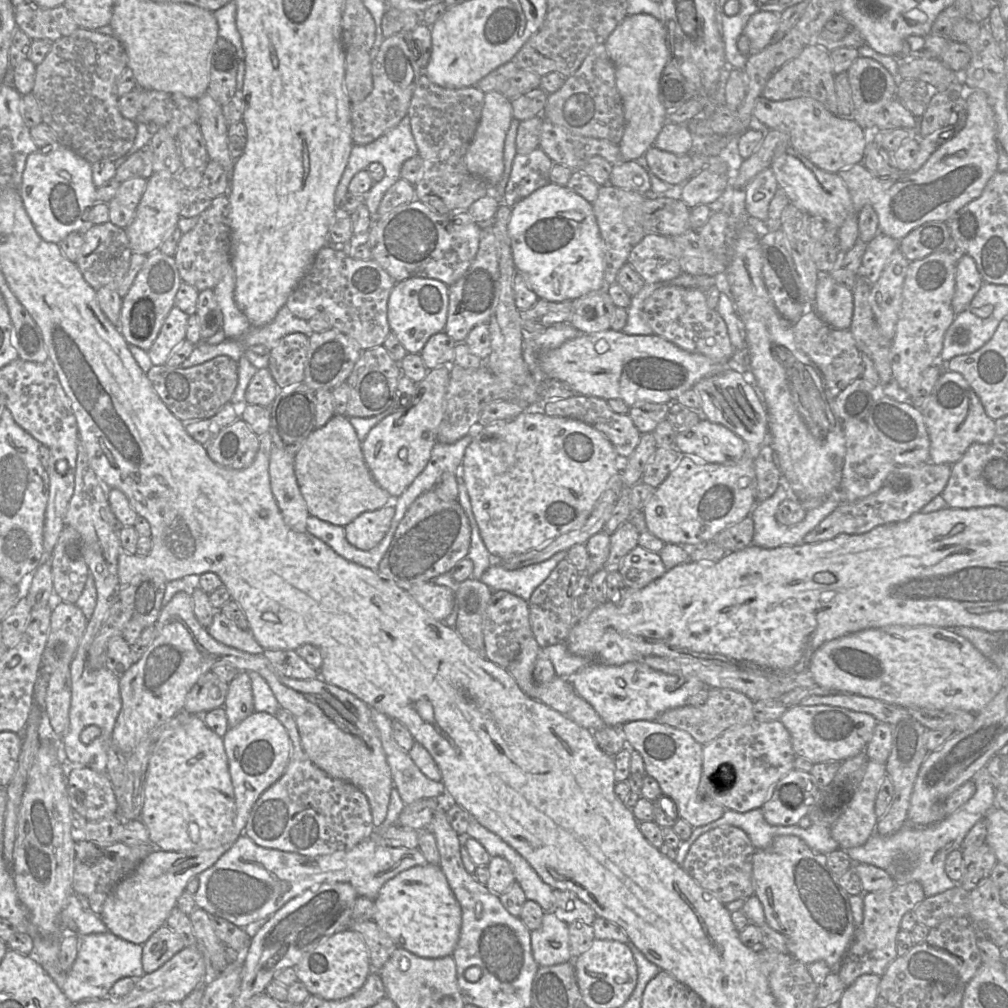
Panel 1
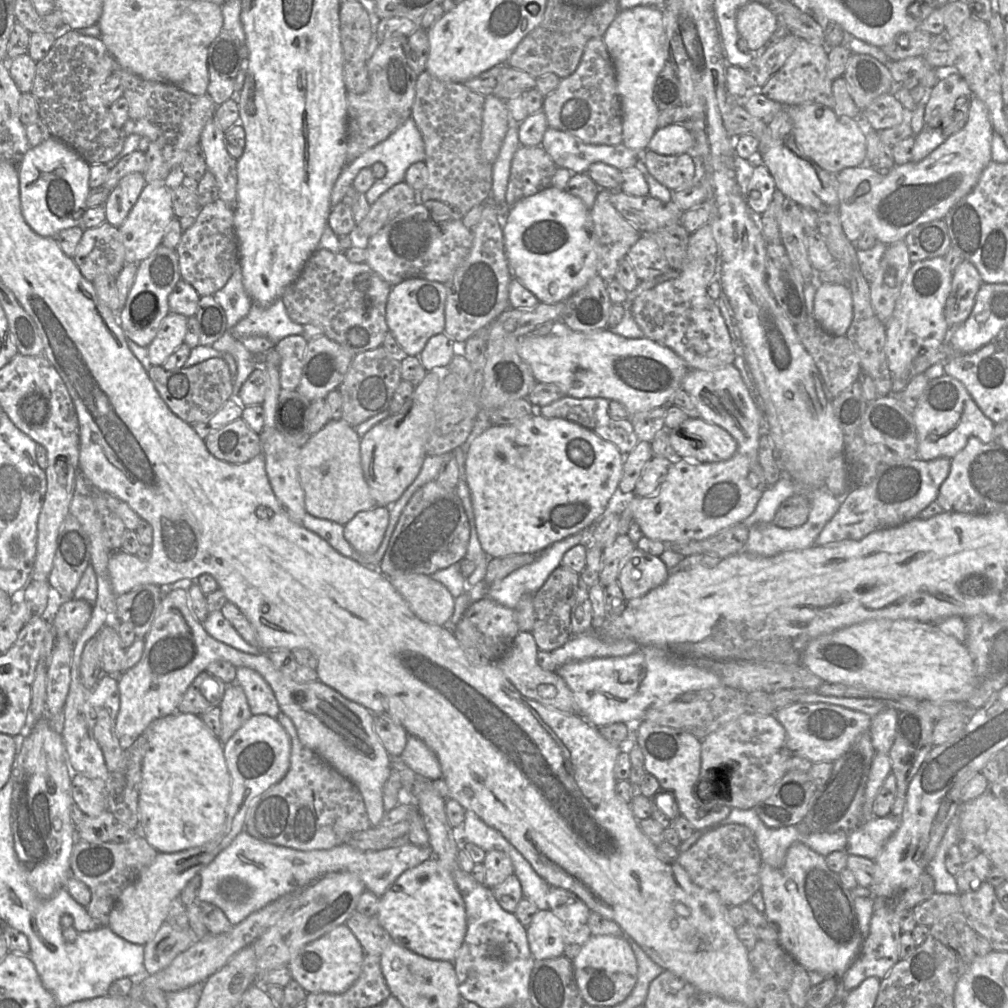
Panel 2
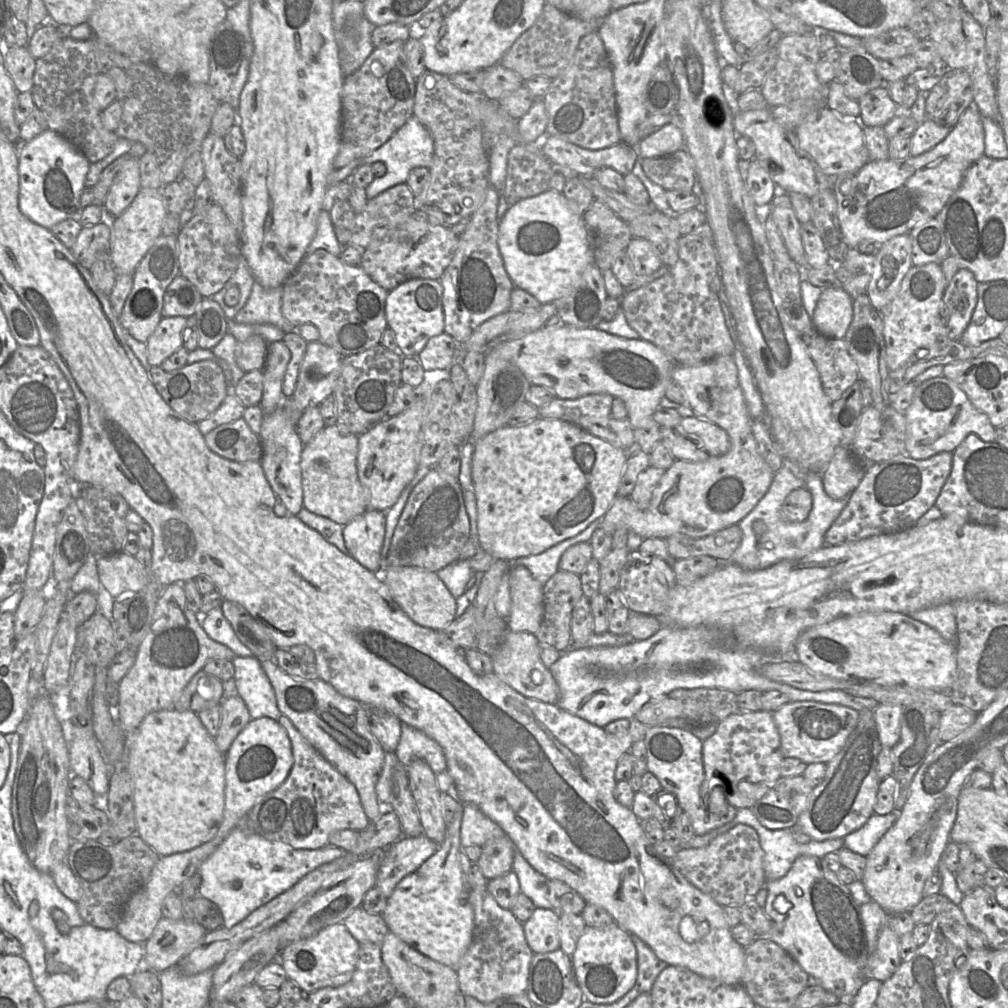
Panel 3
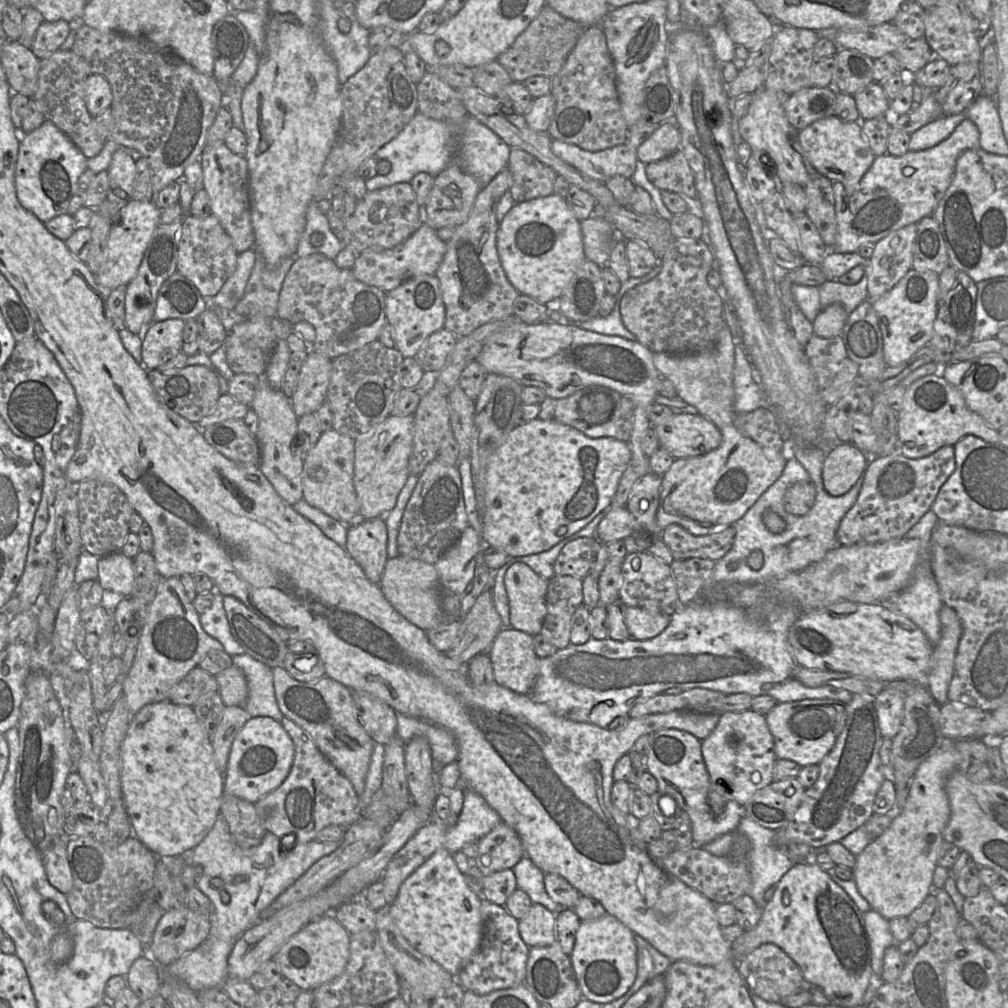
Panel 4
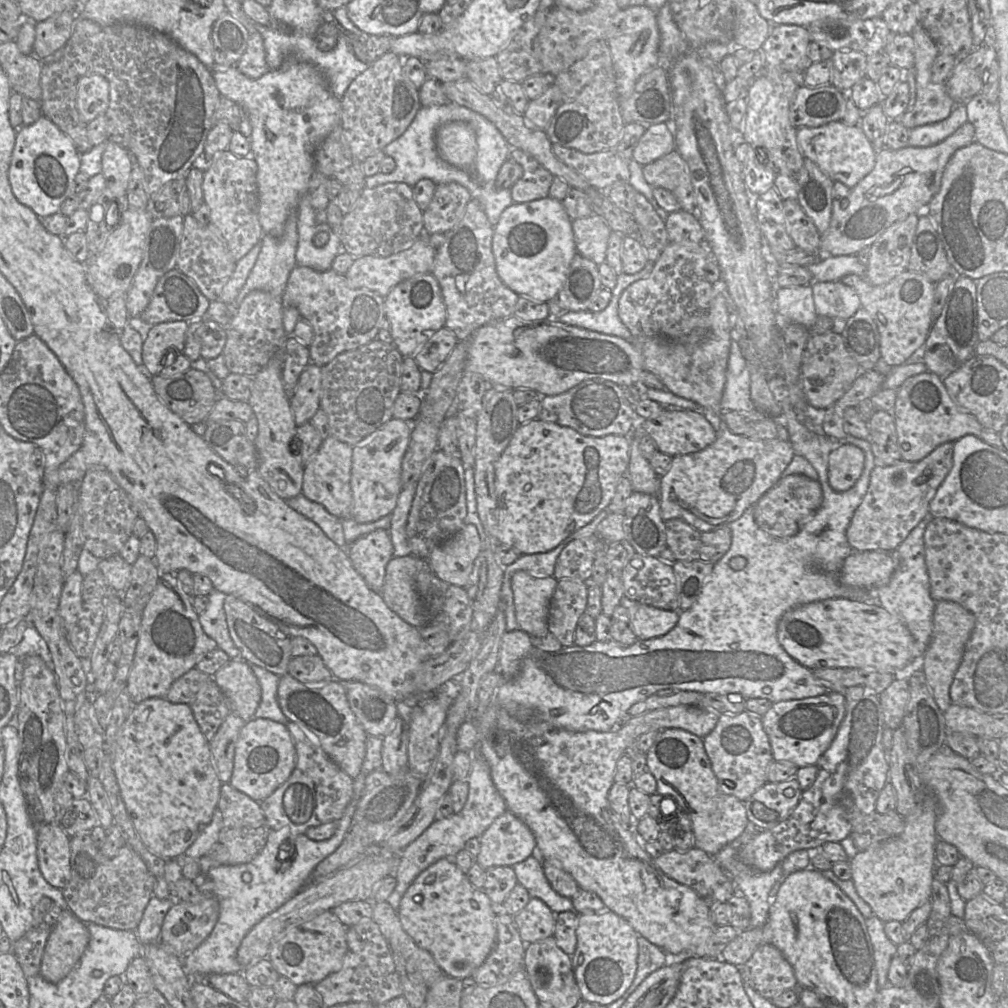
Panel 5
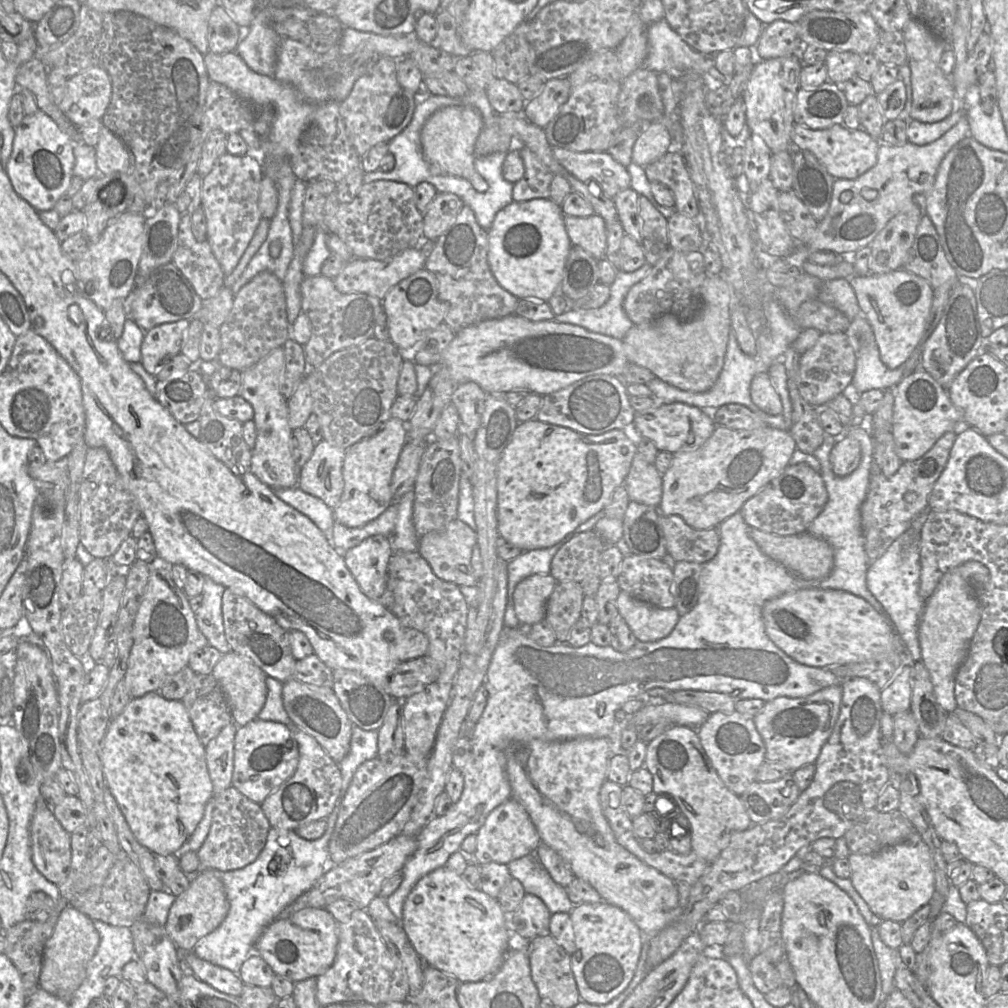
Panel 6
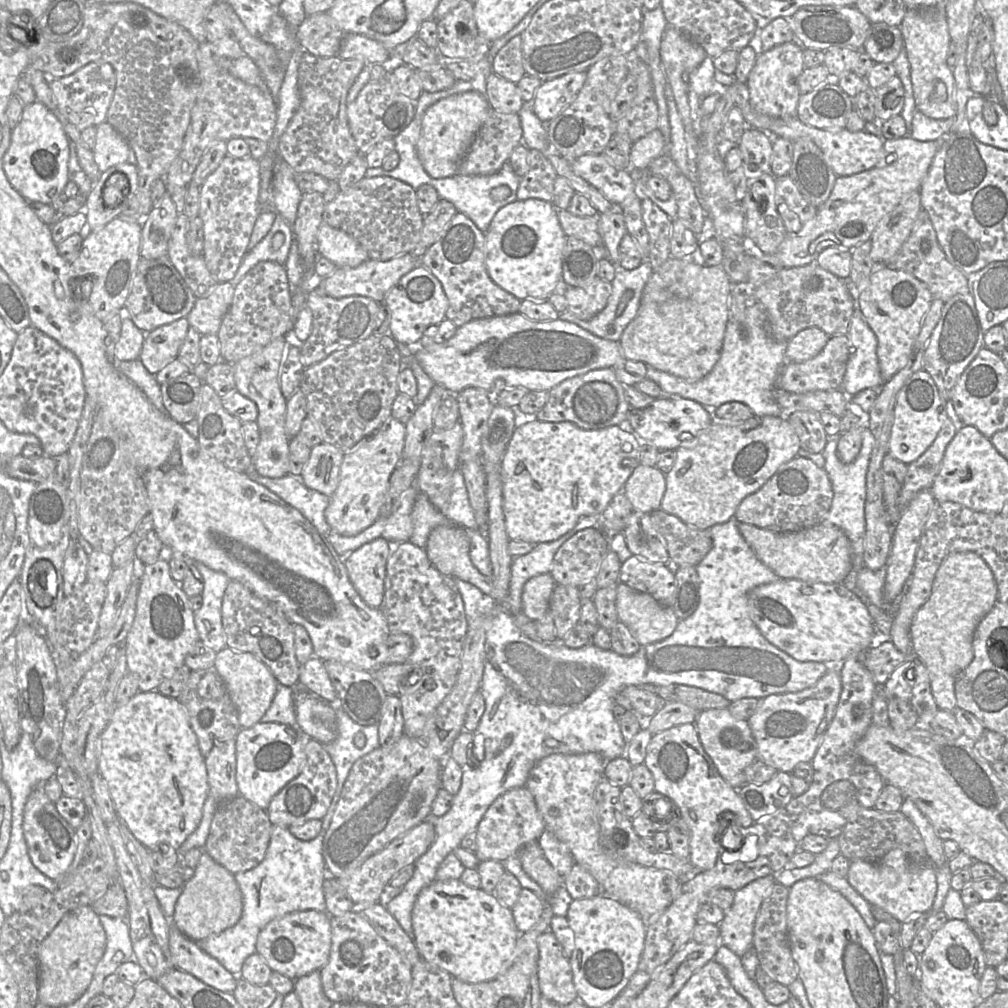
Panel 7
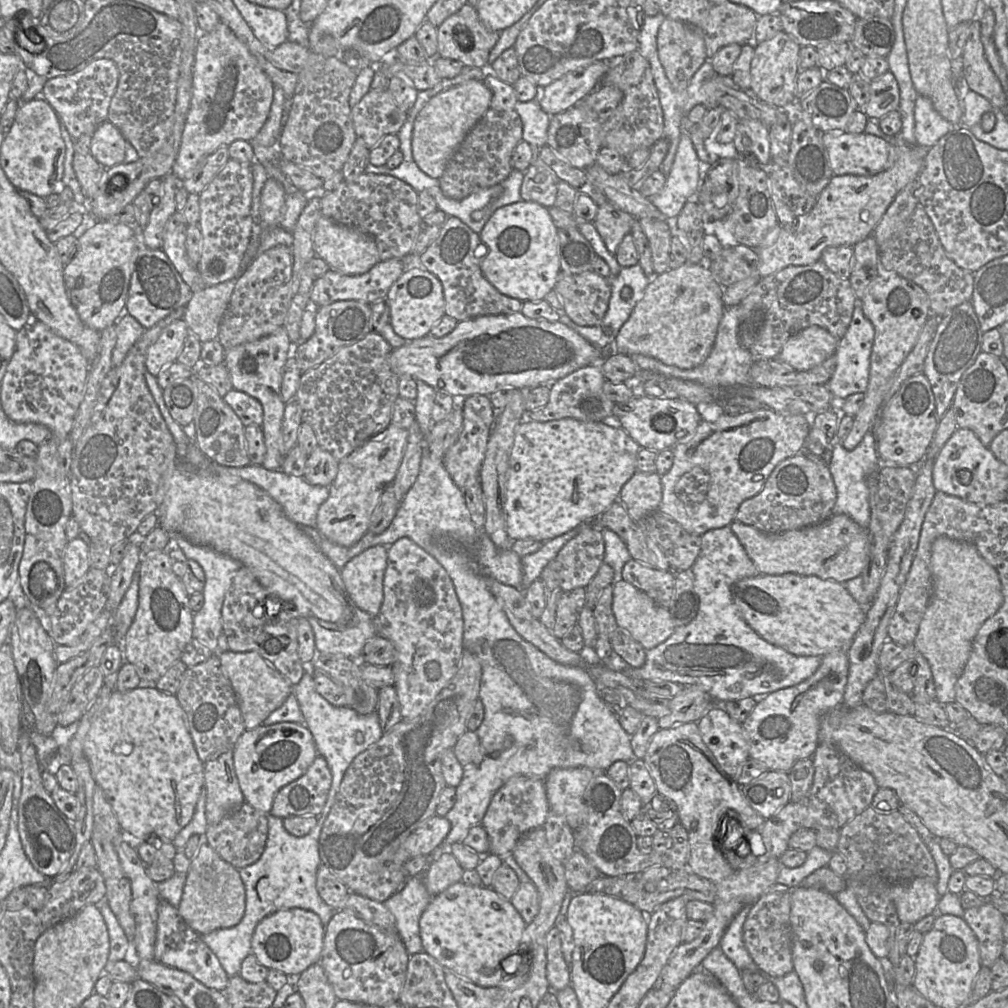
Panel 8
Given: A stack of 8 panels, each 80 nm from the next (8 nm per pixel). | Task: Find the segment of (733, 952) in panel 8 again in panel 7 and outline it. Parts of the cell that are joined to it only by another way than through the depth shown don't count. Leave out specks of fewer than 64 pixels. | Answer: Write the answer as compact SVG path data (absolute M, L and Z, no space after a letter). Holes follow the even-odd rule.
M775 875L759 878L734 893L730 909L720 923L720 944L742 958L753 948L754 924L763 901L776 884Z

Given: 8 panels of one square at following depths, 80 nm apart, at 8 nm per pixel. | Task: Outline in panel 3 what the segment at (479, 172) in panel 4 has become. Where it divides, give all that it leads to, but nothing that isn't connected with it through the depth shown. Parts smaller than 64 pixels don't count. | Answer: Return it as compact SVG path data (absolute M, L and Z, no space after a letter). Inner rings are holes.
M415 117L397 130L394 135L381 147L362 160L362 164L372 165L375 162L383 162L387 172L383 177L374 180L365 188L367 199L373 199L387 189L401 183L406 183L409 172L416 167L429 168L434 155L434 143L429 131Z

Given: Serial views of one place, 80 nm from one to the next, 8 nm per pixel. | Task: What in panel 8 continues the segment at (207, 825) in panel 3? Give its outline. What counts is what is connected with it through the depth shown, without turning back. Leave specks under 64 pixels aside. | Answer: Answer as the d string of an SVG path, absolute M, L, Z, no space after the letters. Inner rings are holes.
M137 687L121 693L114 690L107 706L91 724L84 742L84 753L89 761L92 776L99 786L117 817L122 831L133 841L146 841L150 837L166 838L173 841L176 835L191 821L196 804L204 786L204 763L198 757L192 737L188 729L188 718L177 697L160 691L156 687Z

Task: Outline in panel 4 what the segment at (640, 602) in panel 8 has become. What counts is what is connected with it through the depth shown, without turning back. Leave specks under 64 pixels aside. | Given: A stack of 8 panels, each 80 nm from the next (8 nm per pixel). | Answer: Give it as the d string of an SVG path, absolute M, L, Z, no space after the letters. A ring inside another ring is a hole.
M627 607L626 624L630 638L648 640L659 635L670 623L670 616Z

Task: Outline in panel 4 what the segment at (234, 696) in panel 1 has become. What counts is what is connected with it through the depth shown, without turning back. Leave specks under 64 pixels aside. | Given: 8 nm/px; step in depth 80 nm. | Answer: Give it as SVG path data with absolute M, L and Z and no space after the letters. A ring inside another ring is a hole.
M225 706L223 710L221 721L211 737L216 764L223 774L227 768L232 743L249 718L250 715L241 706Z

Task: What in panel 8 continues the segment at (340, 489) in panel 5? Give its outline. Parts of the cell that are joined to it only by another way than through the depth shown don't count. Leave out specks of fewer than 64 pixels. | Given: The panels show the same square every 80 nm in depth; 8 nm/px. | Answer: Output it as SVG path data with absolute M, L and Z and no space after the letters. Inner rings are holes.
M317 446L306 461L303 477L311 485L330 486L338 472L339 461L328 451Z

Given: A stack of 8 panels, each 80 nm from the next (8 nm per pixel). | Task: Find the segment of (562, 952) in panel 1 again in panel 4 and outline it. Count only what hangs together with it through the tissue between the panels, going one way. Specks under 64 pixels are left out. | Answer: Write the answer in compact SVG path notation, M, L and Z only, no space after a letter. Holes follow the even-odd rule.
M532 903L527 915L519 920L518 927L522 940L530 948L556 943L556 914L541 904Z

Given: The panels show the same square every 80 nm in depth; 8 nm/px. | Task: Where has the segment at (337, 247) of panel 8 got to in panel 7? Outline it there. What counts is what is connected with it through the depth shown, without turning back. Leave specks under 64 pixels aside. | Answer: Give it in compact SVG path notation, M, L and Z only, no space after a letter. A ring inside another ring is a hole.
M325 222L318 230L318 254L337 268L354 268L369 260L367 252L352 236Z

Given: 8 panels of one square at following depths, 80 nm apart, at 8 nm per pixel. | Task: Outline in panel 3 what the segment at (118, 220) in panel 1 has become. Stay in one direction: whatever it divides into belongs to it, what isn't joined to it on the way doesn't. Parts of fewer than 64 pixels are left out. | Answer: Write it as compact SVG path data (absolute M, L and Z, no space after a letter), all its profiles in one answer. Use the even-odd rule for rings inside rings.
M130 157L122 164L108 191L104 208L114 218L129 207L141 189L139 159Z

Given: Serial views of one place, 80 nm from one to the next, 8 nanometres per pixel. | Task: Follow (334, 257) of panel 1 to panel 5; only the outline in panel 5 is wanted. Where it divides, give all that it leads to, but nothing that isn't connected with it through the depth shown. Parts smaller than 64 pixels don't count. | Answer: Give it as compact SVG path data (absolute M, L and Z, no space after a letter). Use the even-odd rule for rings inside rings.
M296 265L282 295L282 305L295 307L313 329L309 345L310 362L322 367L338 354L351 351L377 339L384 313L384 299L376 292L347 286L345 275L333 269L324 272Z

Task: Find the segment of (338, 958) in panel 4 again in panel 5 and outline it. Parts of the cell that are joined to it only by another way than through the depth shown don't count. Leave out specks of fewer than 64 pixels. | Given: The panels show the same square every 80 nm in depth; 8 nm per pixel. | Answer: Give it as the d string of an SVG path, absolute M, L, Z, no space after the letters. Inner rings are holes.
M325 911L313 919L287 930L276 941L268 955L278 973L290 979L295 985L316 984L342 967L347 952L347 927L332 911Z

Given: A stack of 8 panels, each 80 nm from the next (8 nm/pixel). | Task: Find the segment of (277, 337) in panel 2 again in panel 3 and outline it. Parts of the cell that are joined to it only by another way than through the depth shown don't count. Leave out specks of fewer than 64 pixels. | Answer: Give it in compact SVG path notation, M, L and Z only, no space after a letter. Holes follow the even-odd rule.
M255 281L246 304L234 320L242 324L270 324L286 334L295 331L295 327L282 314L282 293L283 286L265 288Z

